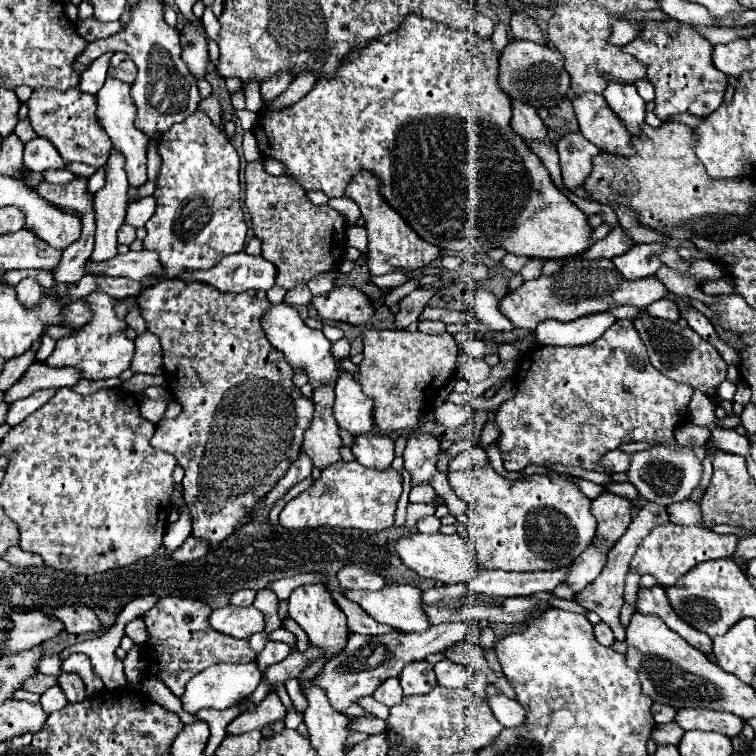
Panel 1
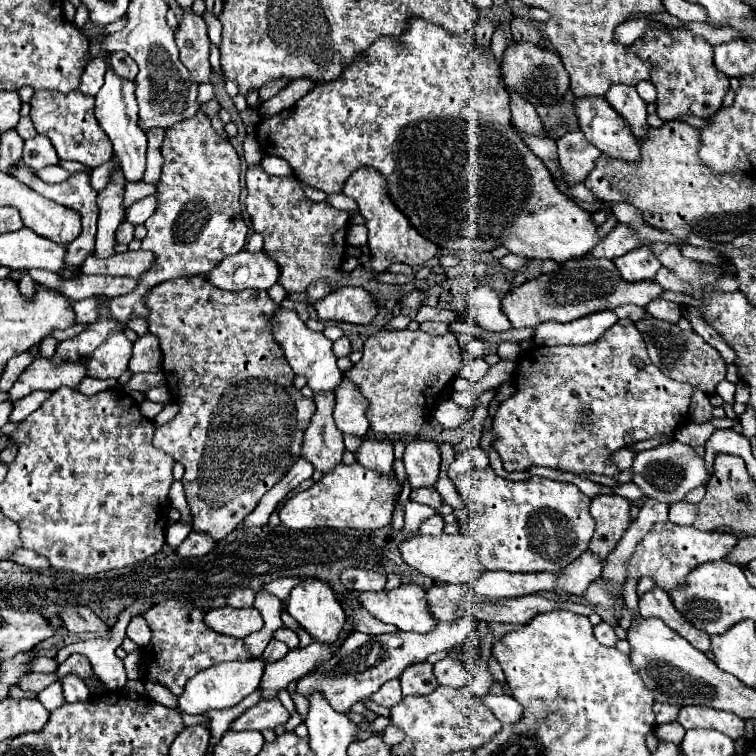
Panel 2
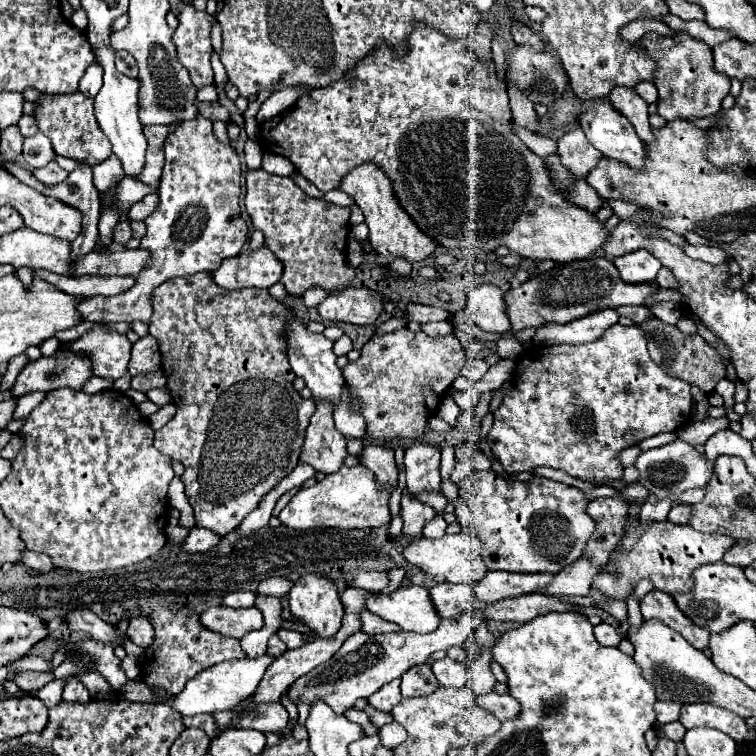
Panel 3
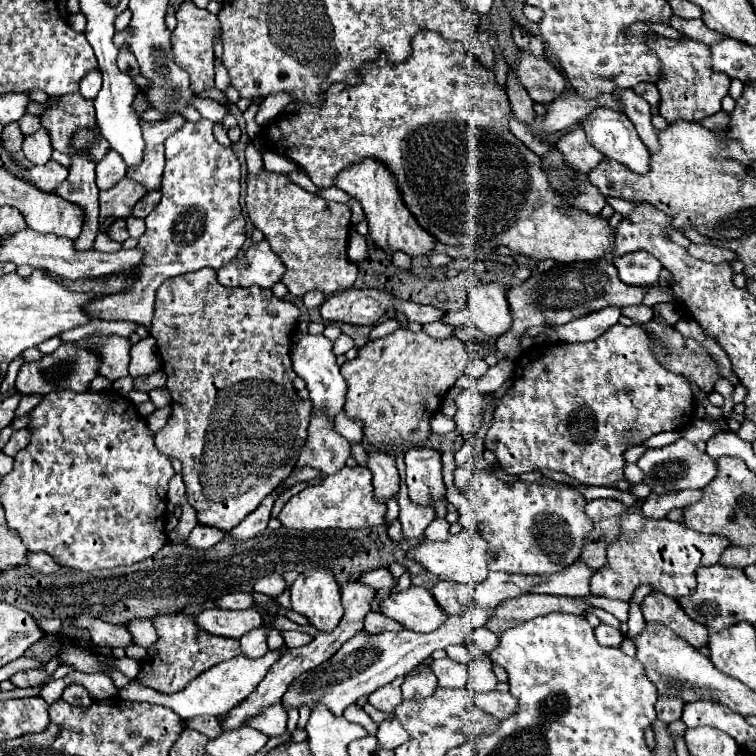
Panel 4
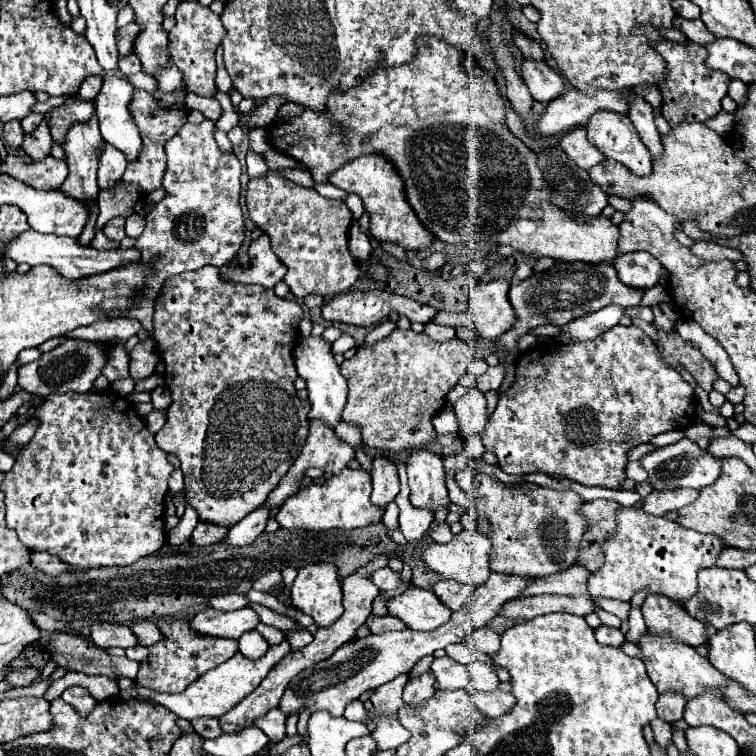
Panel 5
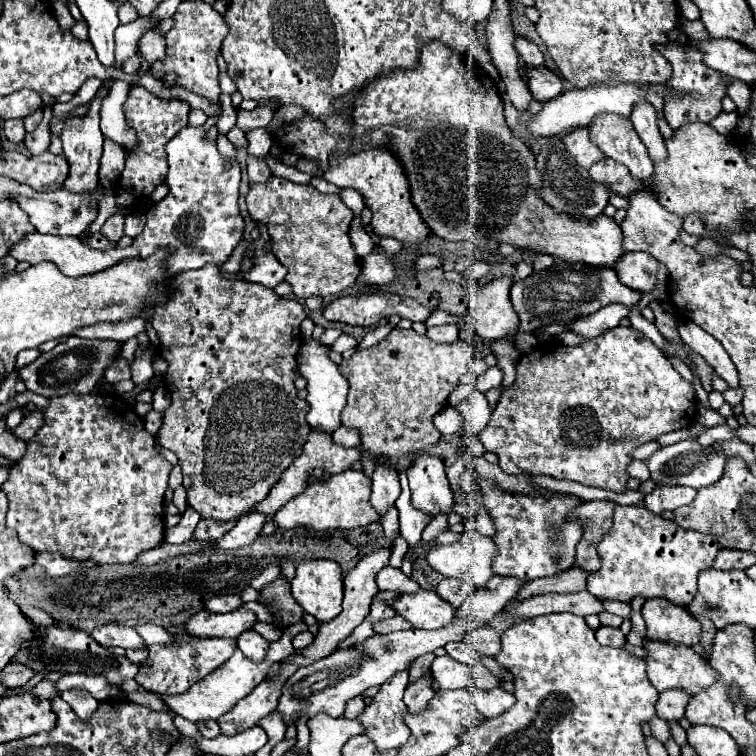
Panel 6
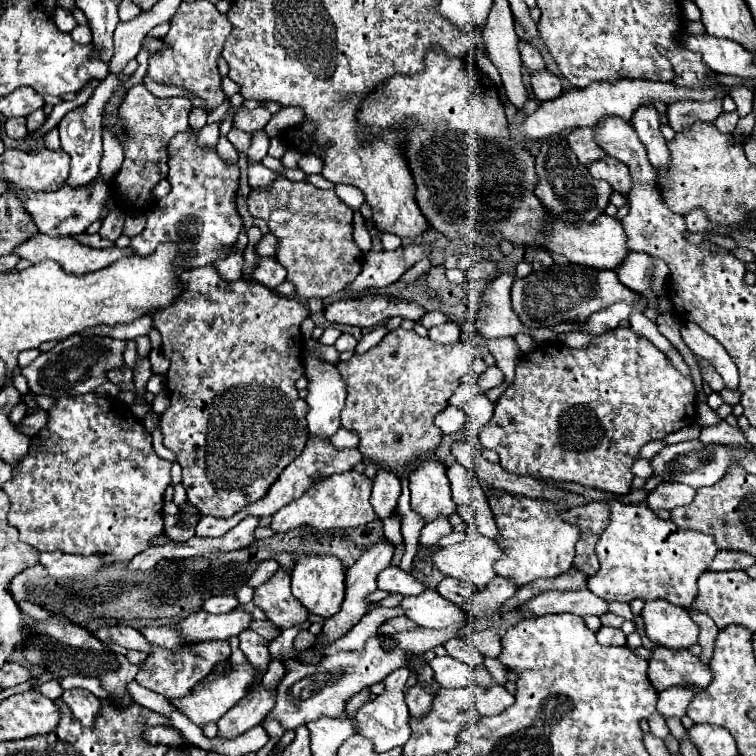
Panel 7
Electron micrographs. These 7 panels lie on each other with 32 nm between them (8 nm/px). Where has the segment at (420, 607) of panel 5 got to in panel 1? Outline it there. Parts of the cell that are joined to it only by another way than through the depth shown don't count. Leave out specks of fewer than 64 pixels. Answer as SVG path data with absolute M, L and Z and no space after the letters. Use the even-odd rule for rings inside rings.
M394 584L378 592L344 590L344 596L362 606L374 620L390 624L402 632L426 632L432 628L424 612L422 590L416 586Z

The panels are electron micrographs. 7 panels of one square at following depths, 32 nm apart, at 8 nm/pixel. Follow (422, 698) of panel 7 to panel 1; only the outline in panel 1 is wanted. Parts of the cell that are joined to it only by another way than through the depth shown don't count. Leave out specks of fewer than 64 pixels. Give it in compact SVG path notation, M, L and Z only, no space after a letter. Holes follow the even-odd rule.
M426 660L420 662L412 662L408 664L402 674L400 674L400 684L404 690L404 696L412 696L412 694L428 694L432 692L438 684L436 684L436 676L432 670L432 664Z

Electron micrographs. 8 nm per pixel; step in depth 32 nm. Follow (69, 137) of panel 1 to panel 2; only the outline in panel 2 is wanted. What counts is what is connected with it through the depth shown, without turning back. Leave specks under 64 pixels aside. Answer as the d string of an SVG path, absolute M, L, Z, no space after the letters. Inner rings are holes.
M38 90L35 91L30 104L32 104L30 118L34 120L36 130L52 140L60 158L76 160L86 166L100 166L112 158L112 144L108 136L104 136L104 130L96 124L92 96L86 96L78 90L68 94Z

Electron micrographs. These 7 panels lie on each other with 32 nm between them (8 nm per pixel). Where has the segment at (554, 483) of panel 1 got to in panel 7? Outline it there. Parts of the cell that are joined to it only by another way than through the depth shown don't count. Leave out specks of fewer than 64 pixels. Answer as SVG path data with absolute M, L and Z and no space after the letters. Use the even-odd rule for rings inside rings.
M492 494L488 496L488 504L502 534L498 546L504 550L504 556L494 566L498 576L514 580L516 586L526 586L538 578L556 578L572 568L574 546L580 538L580 530L558 516L558 512L564 510L560 504L510 494Z

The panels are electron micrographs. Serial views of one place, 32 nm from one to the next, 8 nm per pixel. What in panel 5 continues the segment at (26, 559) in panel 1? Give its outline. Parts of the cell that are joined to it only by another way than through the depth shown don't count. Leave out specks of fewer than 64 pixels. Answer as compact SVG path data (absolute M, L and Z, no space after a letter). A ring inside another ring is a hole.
M34 552L32 554L32 566L40 568L44 574L48 576L58 576L62 572L70 572L74 570L70 564L64 564L58 556L52 556L48 552Z

